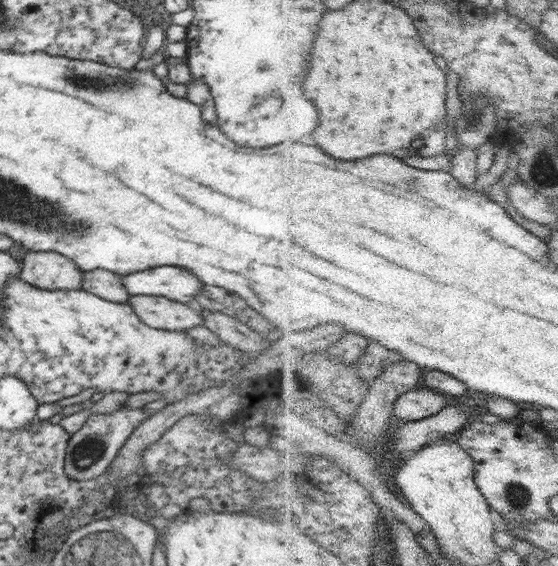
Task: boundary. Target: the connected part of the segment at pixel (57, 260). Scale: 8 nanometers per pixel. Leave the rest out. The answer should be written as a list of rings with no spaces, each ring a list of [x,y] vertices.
[[[29,251],[20,264],[19,278],[45,290],[80,290],[83,284],[81,269],[56,252]]]

